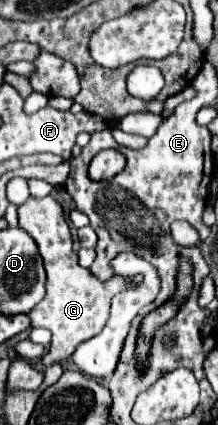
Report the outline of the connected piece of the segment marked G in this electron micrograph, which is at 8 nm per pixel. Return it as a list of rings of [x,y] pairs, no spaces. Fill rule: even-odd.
[[[30,196],[20,208],[18,208],[18,216],[20,216],[20,228],[24,228],[36,242],[38,252],[44,260],[44,268],[48,274],[48,282],[46,282],[46,296],[30,310],[30,320],[32,326],[36,328],[48,328],[52,332],[52,344],[50,350],[46,354],[44,364],[62,364],[64,360],[68,360],[76,346],[84,340],[90,340],[92,336],[96,336],[104,324],[108,322],[110,316],[110,300],[126,288],[126,282],[122,276],[116,275],[106,282],[102,282],[86,268],[82,268],[78,264],[78,256],[72,250],[72,236],[70,236],[70,228],[64,220],[64,212],[62,206],[52,198],[52,196],[44,196],[44,198],[34,198]]]

